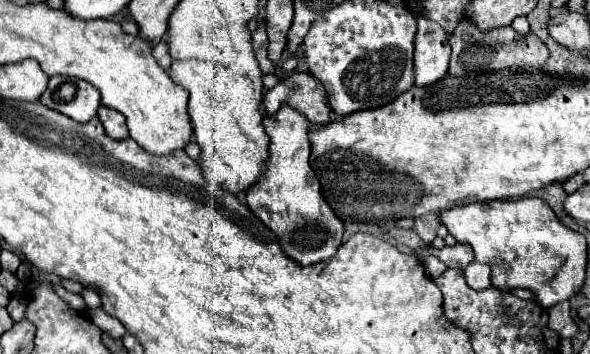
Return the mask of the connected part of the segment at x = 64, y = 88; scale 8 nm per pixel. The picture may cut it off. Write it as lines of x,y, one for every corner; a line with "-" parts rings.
56,75
50,77
48,89
40,97
40,101
46,107
60,111
78,123
86,123
96,115
100,107
100,93
88,81

